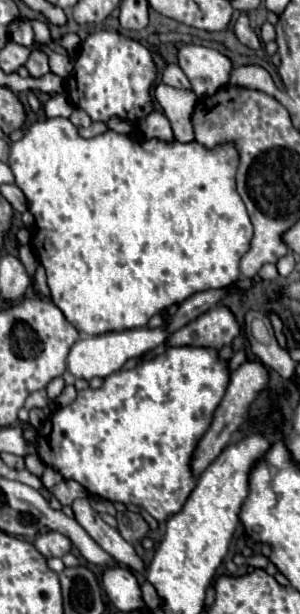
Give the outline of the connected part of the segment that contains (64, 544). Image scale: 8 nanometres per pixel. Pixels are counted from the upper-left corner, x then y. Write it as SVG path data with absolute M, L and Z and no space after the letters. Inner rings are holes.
M46 531L46 533L38 535L36 541L34 541L34 545L36 545L36 549L44 557L64 557L74 547L72 541L66 535L58 533L58 531Z

